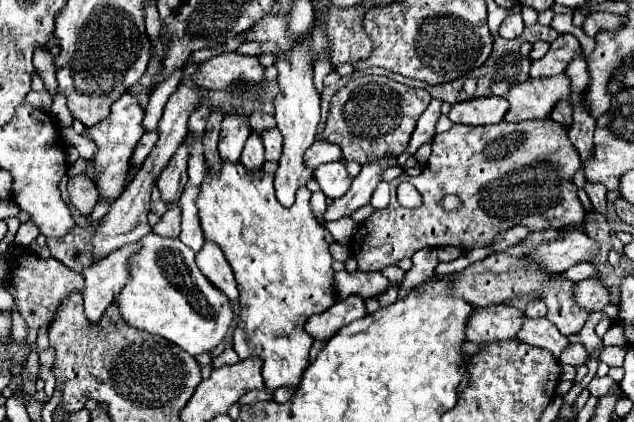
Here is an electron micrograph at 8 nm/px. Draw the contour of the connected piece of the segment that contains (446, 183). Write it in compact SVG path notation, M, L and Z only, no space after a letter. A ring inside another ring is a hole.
M552 119L542 121L500 121L488 127L472 125L454 125L450 131L440 133L432 141L432 155L428 165L418 177L400 175L390 181L392 199L386 209L374 211L366 221L358 225L358 231L352 239L350 253L358 261L360 271L380 271L388 265L396 265L404 257L412 257L418 249L426 247L444 247L452 245L464 253L476 247L488 247L492 239L504 229L514 225L524 225L532 231L540 229L564 229L564 225L580 225L586 217L582 203L578 201L578 187L572 183L572 175L582 167L580 155L568 139L568 129L554 123ZM402 181L410 181L422 195L422 205L416 209L406 209L396 201L396 187ZM444 195L456 195L460 207L454 211L444 211Z

